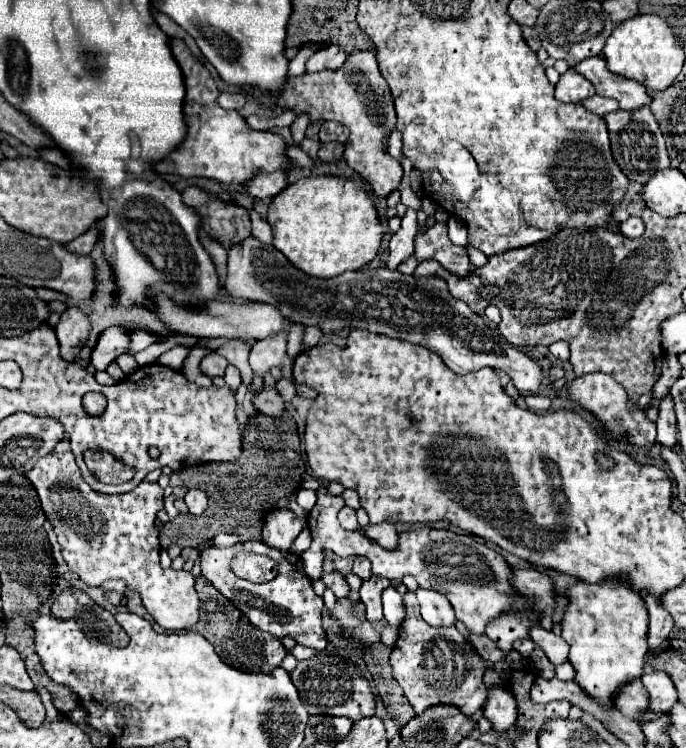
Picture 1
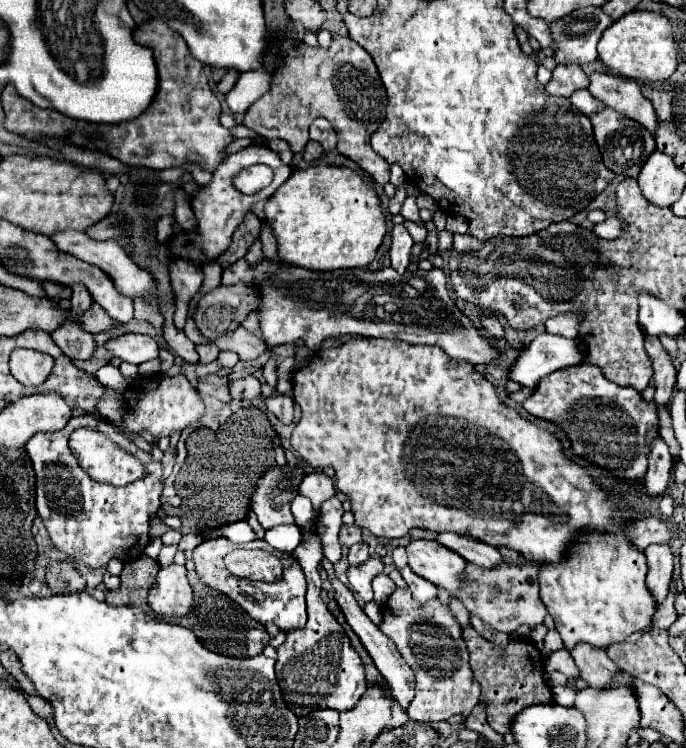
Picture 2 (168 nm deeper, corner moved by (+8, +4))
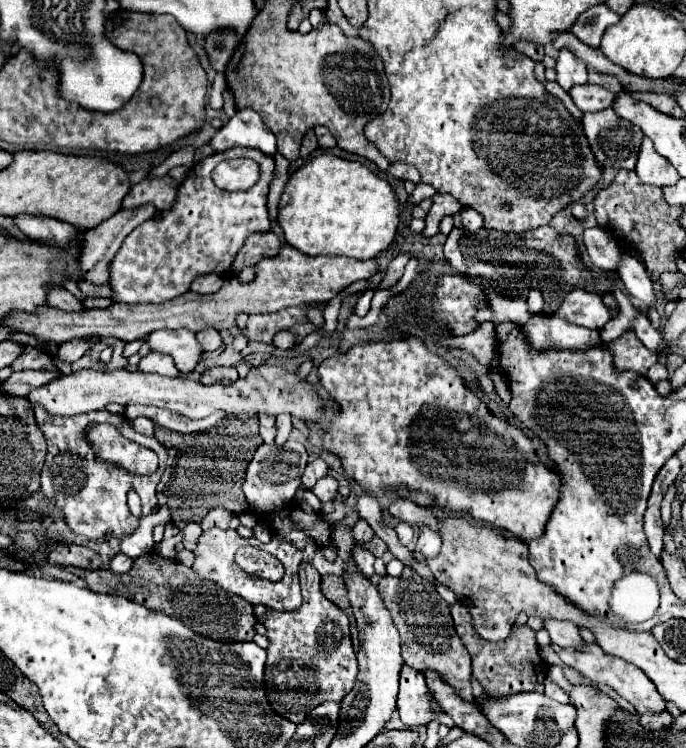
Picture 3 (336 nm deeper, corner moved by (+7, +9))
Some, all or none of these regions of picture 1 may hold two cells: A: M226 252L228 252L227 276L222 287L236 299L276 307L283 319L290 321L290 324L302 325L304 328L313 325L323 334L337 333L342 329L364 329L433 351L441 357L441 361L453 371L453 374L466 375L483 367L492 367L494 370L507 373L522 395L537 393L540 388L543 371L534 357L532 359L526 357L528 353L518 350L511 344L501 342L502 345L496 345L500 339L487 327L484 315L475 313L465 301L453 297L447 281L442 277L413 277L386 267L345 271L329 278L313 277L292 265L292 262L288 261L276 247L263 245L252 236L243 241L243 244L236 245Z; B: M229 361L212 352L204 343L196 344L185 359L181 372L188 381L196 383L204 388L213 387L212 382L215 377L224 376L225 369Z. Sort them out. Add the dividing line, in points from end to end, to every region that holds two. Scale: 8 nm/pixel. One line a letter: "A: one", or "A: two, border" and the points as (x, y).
A: one
B: two, border (209, 350), (201, 358), (200, 369), (212, 379)

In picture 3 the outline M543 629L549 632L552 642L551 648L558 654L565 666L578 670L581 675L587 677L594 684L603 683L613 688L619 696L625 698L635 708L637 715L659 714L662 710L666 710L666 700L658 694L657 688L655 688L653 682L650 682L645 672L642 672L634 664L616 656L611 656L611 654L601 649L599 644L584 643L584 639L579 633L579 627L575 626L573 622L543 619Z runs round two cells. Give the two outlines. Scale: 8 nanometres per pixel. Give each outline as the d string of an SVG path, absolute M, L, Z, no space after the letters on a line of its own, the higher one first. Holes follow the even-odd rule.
M543 619L543 629L549 632L551 642L557 646L581 648L584 639L580 635L579 627L566 620Z
M551 643L551 648L558 654L565 666L578 670L581 675L587 677L594 684L603 683L613 688L619 696L623 699L625 698L635 708L637 715L659 714L662 710L666 710L666 700L658 694L657 688L655 688L653 682L650 682L645 672L642 672L634 664L616 656L611 656L611 654L601 649L599 644L584 643L584 647L578 649L573 647L563 648L562 646Z

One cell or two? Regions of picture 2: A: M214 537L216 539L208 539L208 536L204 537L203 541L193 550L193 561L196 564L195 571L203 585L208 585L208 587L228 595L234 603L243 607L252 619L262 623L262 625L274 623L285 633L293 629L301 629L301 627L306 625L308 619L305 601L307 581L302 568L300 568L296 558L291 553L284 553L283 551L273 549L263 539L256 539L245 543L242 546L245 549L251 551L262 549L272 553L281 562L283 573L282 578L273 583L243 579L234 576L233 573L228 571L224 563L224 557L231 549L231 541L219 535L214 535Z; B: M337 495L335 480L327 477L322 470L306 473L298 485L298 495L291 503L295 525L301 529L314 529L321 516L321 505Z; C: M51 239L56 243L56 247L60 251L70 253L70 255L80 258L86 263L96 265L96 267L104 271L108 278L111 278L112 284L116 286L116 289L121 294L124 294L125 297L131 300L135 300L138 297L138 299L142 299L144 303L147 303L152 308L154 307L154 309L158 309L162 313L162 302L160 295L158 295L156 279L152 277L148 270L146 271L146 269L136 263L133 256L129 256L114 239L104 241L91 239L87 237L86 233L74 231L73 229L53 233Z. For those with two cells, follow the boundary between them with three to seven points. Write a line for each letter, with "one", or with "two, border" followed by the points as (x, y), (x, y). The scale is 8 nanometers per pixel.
A: one
B: two, border (298, 494), (302, 494), (311, 503), (312, 510), (317, 519)
C: one

